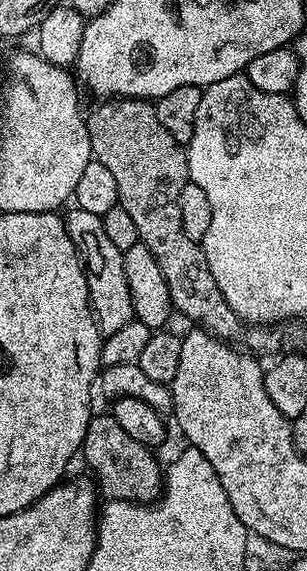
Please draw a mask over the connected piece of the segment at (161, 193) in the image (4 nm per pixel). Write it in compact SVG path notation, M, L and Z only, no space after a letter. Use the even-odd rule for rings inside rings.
M116 99L97 105L100 106L86 117L92 156L110 171L118 186L118 204L129 213L134 227L138 227L140 244L158 259L166 287L170 287L173 310L192 321L188 323L193 326L233 339L242 328L240 317L226 303L222 291L218 291L203 244L190 239L182 227L180 196L182 187L190 181L185 146L179 145L174 135L162 127L151 100Z

